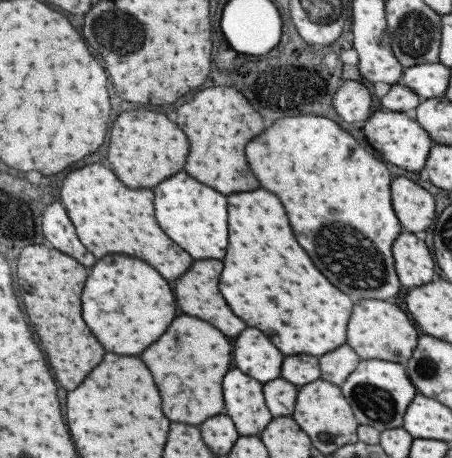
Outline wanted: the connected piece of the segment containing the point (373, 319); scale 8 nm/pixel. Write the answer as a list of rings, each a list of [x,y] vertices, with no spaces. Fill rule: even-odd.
[[[358,300],[352,308],[348,326],[346,326],[346,344],[364,360],[364,358],[382,359],[388,362],[406,362],[416,346],[416,330],[408,316],[394,304],[380,300]]]

